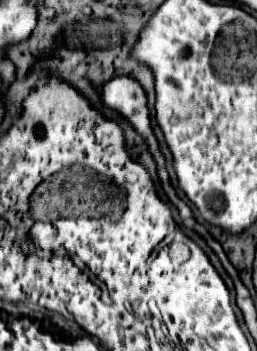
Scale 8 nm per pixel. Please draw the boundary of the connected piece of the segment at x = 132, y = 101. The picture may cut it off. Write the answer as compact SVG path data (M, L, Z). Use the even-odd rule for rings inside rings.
M125 74L125 76L115 76L113 80L109 80L109 82L103 86L103 104L105 104L107 108L111 108L111 110L121 112L121 116L125 116L125 118L133 124L133 128L135 128L135 130L145 138L145 142L147 142L147 146L149 146L149 150L151 150L151 154L153 154L153 158L155 158L155 162L157 162L159 178L161 178L161 186L163 186L165 194L169 196L169 200L173 202L173 206L179 210L183 224L189 226L189 228L193 228L195 218L193 218L193 214L191 214L191 208L189 208L183 200L179 200L179 196L177 196L177 192L175 192L175 188L173 188L173 184L171 184L171 180L169 180L169 174L167 174L167 160L165 160L163 152L161 152L161 148L159 148L159 142L157 142L153 130L151 130L149 108L147 108L147 94L145 94L145 90L141 88L141 84L139 84L135 78L127 76L127 74Z

